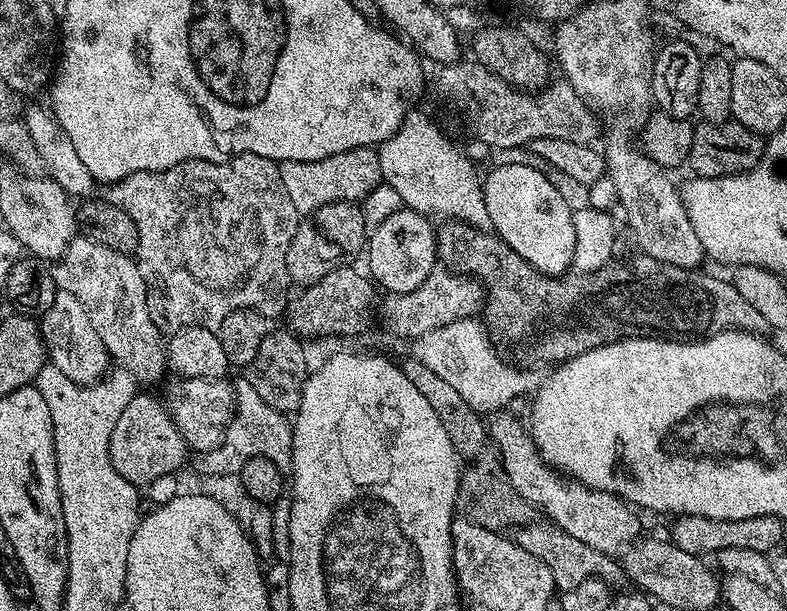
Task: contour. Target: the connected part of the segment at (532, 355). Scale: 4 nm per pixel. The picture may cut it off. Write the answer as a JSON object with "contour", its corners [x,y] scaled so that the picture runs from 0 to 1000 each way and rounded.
{"contour":[[[564,363],[562,367],[564,368],[558,368],[554,381],[554,417],[558,430],[573,439],[577,445],[598,452],[610,460],[616,483],[612,524],[618,532],[618,542],[621,552],[630,560],[637,556],[657,583],[654,588],[666,599],[676,599],[671,596],[701,596],[700,599],[706,599],[718,589],[729,586],[734,579],[745,579],[750,573],[764,570],[771,563],[779,563],[787,556],[867,556],[870,560],[883,560],[896,550],[905,550],[909,543],[924,543],[929,540],[931,543],[971,547],[977,542],[973,520],[968,520],[968,514],[963,514],[963,507],[958,507],[958,501],[953,501],[953,494],[948,494],[948,488],[943,488],[943,481],[938,481],[938,475],[930,466],[929,457],[920,455],[920,458],[914,458],[910,452],[898,452],[895,442],[875,442],[863,439],[855,432],[839,432],[831,422],[817,416],[808,416],[808,421],[799,432],[779,429],[759,445],[732,445],[731,448],[718,448],[715,452],[691,452],[682,439],[670,432],[629,380],[614,380],[609,373],[600,372],[588,363]]]}

